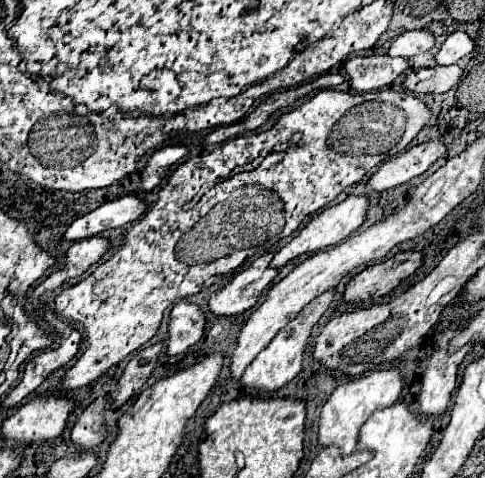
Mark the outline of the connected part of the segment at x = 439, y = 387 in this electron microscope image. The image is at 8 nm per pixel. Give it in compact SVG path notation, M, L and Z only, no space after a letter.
M449 328L441 334L439 350L431 356L429 366L423 374L421 392L417 398L419 412L423 416L441 416L451 402L451 394L455 388L455 380L457 380L457 368L463 362L465 354L469 352L469 346L453 354L447 352L447 346L453 334L455 334L455 328Z

